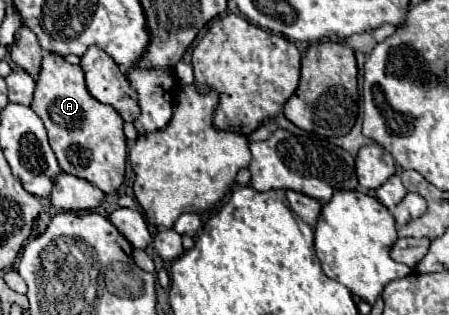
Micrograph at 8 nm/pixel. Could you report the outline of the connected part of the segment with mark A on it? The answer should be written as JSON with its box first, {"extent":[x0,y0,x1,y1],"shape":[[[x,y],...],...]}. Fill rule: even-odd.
{"extent":[30,53,126,195],"shape":[[[46,53],[30,107],[44,121],[50,145],[64,173],[90,181],[106,195],[122,185],[126,167],[124,121],[114,107],[102,105],[88,93],[80,65],[70,65],[56,53]]]}

